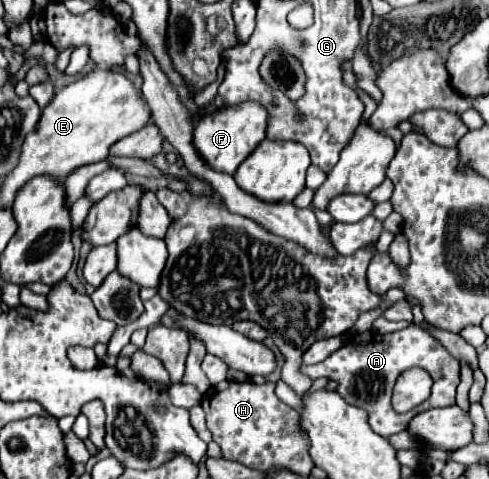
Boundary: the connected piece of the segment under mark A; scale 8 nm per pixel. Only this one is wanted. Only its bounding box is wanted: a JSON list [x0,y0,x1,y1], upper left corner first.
[300,323,460,437]

